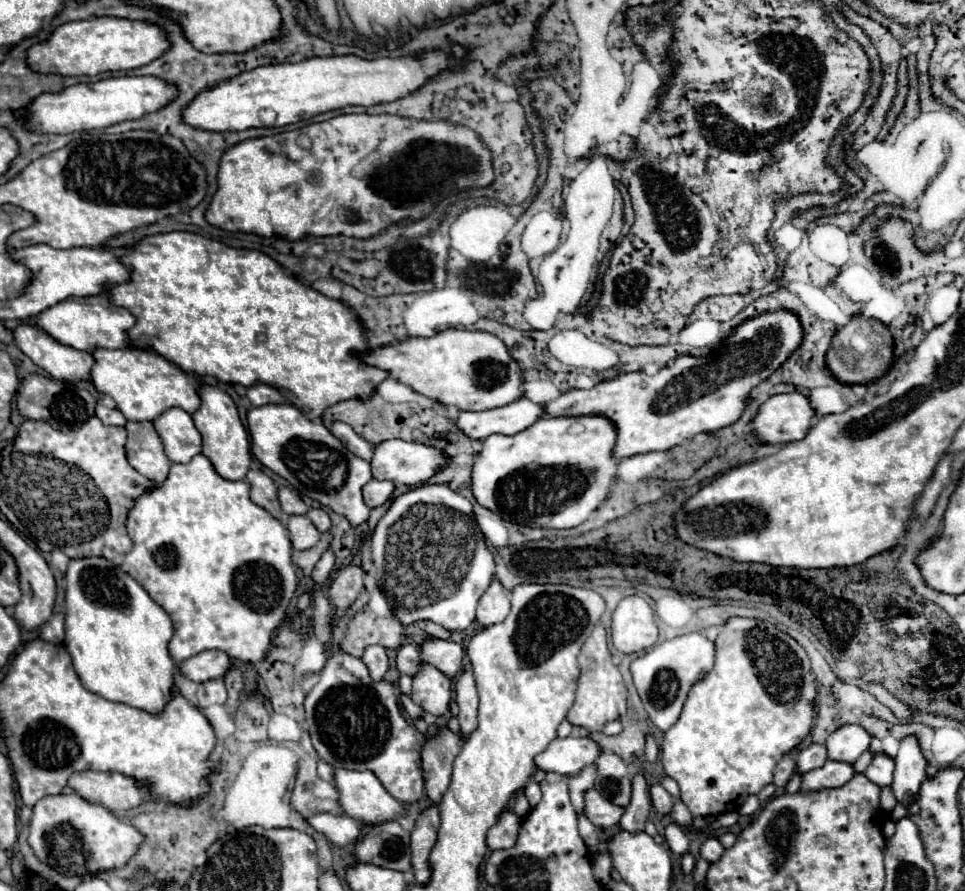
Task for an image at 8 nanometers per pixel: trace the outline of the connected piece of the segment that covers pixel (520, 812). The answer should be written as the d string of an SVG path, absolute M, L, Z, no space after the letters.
M517 792L515 804L513 804L513 812L515 812L519 818L525 818L525 816L529 814L529 810L531 810L531 806L529 806L525 794L523 794L523 792Z

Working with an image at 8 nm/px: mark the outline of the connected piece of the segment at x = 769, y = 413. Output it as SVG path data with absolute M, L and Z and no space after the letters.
M801 392L771 396L753 418L755 434L763 444L795 442L805 438L815 418L811 400Z

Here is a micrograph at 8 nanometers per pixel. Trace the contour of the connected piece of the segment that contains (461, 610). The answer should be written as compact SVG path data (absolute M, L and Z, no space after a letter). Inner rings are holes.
M437 484L419 486L393 500L391 508L379 520L373 532L371 554L377 568L377 584L381 592L385 594L395 616L407 616L407 620L415 616L411 624L417 620L433 620L451 630L465 630L475 620L477 600L487 590L495 574L495 560L485 544L485 536L481 536L475 524L473 504L461 494L449 490L447 486L437 486ZM461 594L465 594L467 606L459 604Z

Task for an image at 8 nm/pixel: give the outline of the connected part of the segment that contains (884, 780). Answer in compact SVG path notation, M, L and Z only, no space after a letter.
M875 754L863 774L879 786L889 786L893 780L893 758L887 754Z

